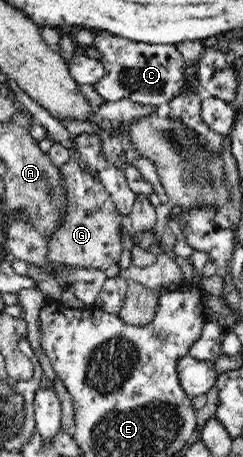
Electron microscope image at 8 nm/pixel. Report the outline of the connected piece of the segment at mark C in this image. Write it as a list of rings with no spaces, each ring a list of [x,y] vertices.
[[[90,30],[95,35],[92,46],[102,55],[101,63],[105,68],[100,81],[92,86],[106,102],[129,99],[134,103],[160,107],[172,101],[174,97],[182,95],[186,87],[190,87],[186,69],[189,66],[197,67],[206,51],[206,46],[201,40],[170,45],[149,44],[118,37],[104,30]]]

